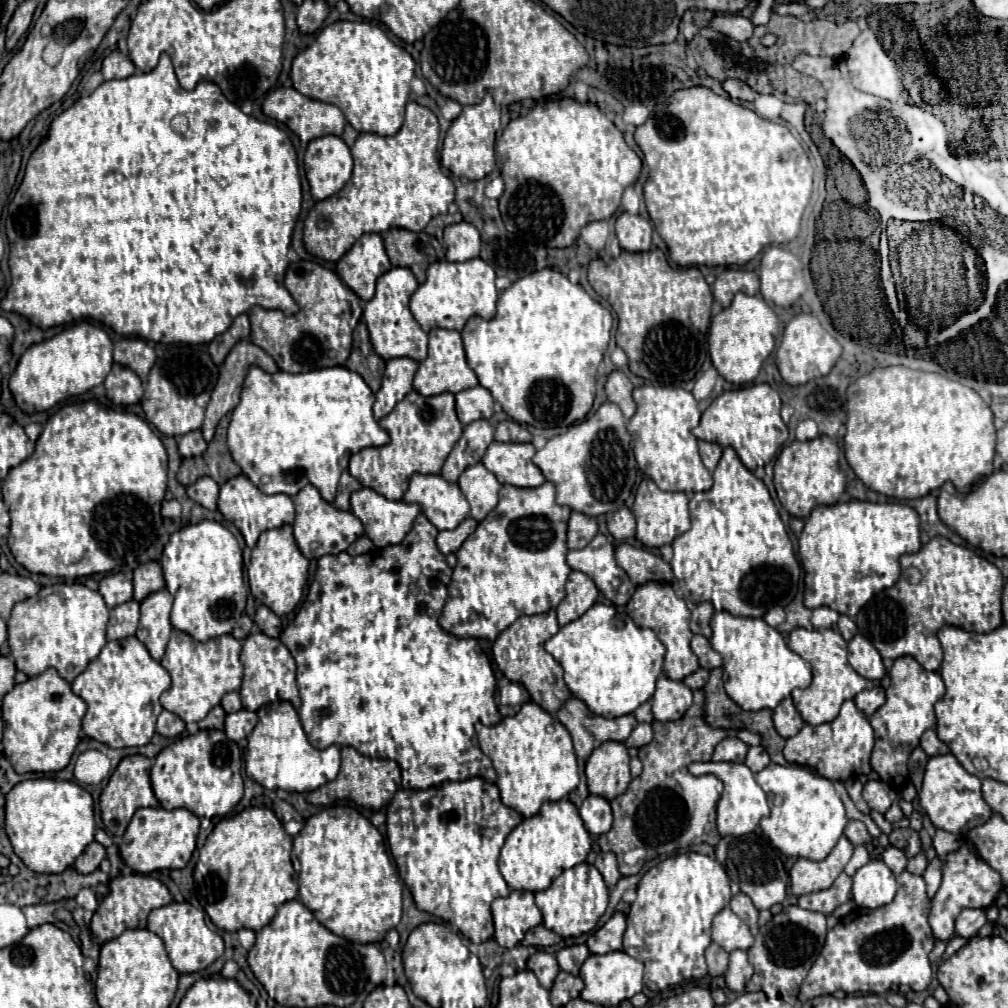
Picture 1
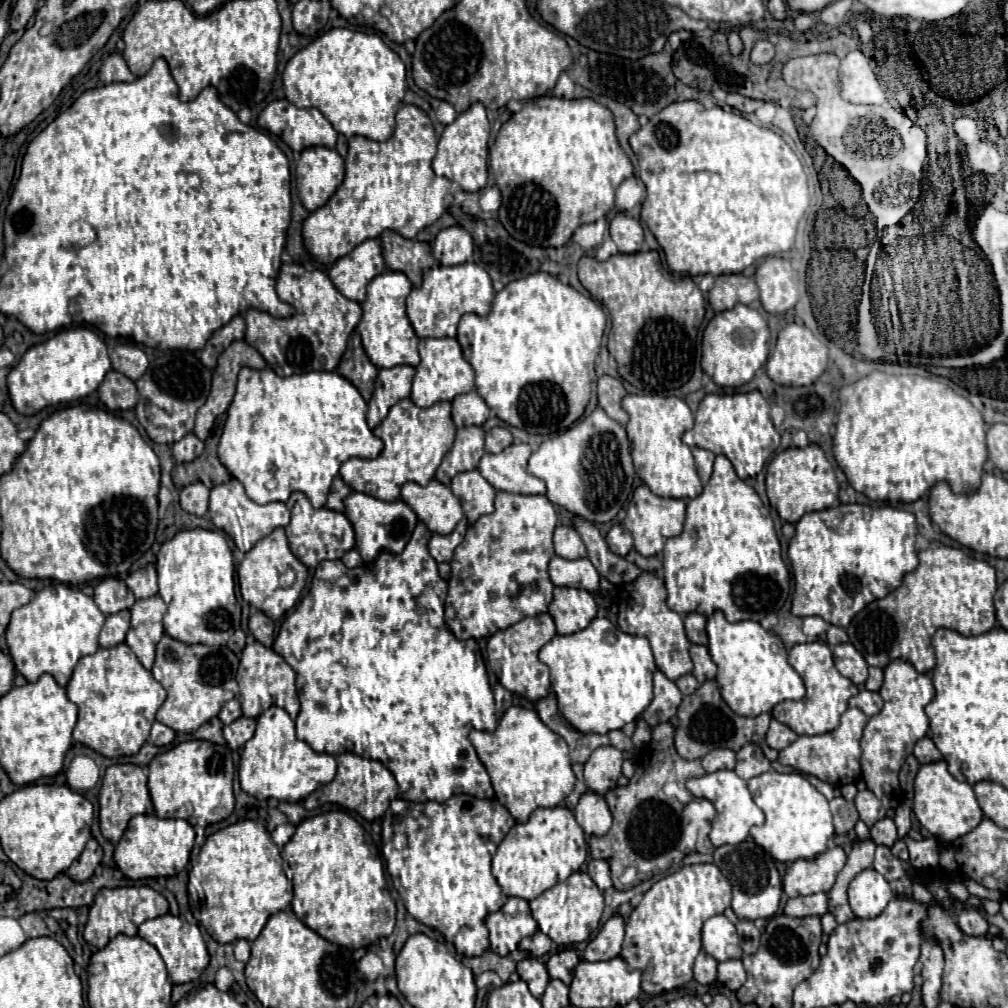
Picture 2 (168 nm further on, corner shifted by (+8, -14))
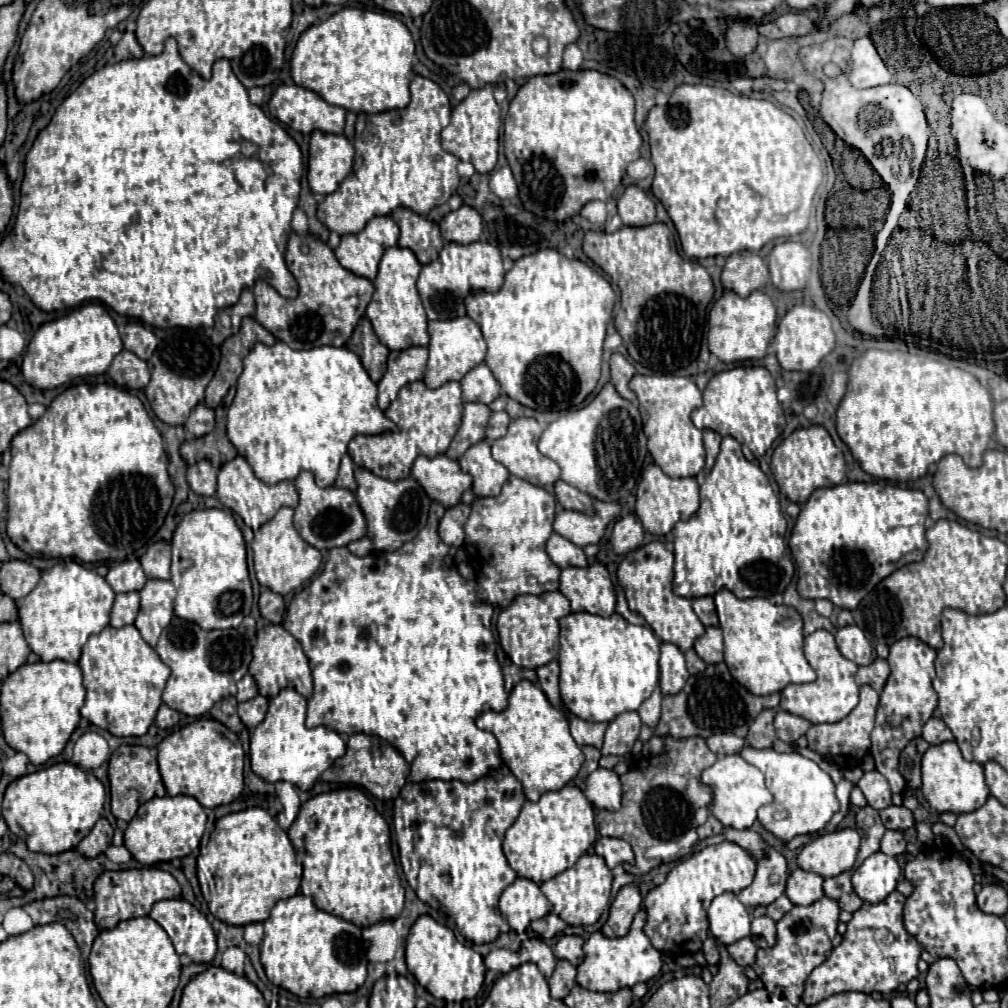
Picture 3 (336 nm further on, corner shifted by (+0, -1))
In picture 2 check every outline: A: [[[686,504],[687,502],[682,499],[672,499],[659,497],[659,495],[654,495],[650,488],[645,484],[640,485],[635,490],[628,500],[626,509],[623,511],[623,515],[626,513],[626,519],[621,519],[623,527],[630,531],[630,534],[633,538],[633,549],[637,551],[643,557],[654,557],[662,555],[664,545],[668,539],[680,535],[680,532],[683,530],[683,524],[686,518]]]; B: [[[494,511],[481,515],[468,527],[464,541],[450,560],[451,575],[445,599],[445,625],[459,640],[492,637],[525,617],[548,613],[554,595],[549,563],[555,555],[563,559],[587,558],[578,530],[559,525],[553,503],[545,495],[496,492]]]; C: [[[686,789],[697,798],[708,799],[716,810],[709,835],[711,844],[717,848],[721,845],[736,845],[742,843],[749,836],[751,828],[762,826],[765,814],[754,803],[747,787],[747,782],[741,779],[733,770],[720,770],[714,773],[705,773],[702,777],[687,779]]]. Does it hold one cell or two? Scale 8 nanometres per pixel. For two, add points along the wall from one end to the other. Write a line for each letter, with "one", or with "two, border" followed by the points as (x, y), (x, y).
A: one
B: two, border (558, 524), (553, 530), (552, 536), (552, 546), (555, 554)
C: one

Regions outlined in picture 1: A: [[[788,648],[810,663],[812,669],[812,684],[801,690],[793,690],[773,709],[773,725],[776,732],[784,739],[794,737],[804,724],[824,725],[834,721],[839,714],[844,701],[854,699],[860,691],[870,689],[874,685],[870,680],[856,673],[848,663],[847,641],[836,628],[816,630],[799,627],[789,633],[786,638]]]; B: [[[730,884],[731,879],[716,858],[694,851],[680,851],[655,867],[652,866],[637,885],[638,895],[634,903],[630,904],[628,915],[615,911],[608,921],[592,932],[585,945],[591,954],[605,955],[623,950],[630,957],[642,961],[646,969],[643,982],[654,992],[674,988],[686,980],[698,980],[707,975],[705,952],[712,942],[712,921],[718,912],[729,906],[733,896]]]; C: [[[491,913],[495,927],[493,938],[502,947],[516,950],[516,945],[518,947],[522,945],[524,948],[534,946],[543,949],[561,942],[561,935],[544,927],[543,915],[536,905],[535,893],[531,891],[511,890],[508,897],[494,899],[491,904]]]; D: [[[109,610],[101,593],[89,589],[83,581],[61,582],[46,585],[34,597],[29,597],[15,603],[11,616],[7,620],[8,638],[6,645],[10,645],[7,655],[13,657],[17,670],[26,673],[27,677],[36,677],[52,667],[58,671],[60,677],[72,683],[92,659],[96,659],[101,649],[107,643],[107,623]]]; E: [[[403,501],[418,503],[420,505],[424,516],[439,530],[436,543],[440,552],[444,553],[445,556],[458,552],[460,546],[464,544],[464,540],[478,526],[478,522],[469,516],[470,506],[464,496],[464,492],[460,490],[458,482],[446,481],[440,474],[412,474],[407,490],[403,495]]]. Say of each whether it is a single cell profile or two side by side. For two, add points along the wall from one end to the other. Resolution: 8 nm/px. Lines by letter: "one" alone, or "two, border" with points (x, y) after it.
A: two, border (791, 696), (793, 705), (805, 723)
B: two, border (627, 915), (626, 926), (622, 936), (623, 949)
C: two, border (542, 924), (540, 923), (530, 928), (525, 933), (520, 942), (521, 944)
D: one
E: two, border (469, 516), (466, 516), (454, 528), (439, 531)

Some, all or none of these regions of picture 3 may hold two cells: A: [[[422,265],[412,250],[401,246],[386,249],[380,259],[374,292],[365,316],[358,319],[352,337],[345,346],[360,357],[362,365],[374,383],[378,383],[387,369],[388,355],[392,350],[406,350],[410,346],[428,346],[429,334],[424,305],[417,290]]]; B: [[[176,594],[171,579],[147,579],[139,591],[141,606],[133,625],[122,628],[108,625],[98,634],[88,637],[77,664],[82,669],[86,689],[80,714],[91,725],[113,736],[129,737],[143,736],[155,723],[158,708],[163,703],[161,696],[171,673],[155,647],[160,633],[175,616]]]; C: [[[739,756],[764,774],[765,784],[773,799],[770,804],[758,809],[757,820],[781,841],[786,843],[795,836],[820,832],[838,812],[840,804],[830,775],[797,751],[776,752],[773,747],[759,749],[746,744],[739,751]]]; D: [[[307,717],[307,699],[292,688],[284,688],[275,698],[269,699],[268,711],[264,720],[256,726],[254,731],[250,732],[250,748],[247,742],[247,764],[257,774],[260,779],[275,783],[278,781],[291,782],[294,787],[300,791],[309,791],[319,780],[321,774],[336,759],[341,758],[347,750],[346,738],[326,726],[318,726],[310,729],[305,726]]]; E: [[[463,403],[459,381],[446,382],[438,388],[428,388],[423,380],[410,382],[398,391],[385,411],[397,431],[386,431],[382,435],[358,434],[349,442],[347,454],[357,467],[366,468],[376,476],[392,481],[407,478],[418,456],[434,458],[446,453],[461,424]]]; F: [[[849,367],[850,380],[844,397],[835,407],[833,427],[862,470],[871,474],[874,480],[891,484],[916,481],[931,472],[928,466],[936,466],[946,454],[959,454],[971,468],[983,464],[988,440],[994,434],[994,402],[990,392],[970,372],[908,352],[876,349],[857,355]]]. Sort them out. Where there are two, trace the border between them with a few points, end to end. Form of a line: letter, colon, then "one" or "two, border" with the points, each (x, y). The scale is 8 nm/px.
A: two, border (365, 314), (371, 323), (375, 335), (391, 350)
B: two, border (132, 625), (139, 631), (141, 637), (154, 647)
C: one
D: one
E: one
F: one

